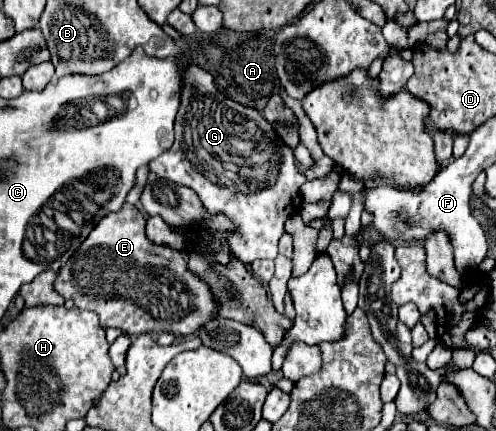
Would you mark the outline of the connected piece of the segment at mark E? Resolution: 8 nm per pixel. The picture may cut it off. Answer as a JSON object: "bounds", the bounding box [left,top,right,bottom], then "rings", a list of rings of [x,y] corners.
{"bounds":[54,203,220,335],"rings":[[[124,203],[120,211],[106,215],[94,231],[86,237],[86,241],[78,247],[78,251],[66,261],[58,271],[58,279],[54,281],[54,289],[64,297],[72,299],[78,309],[90,309],[98,313],[100,325],[104,329],[116,327],[126,335],[142,335],[142,333],[174,333],[174,335],[192,335],[202,329],[208,321],[216,319],[220,305],[216,303],[210,287],[198,279],[198,275],[188,271],[188,263],[180,251],[170,247],[152,245],[144,233],[146,219],[142,213]]]}

